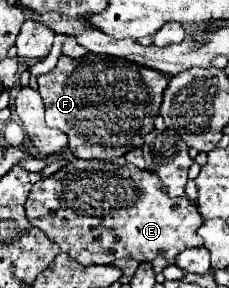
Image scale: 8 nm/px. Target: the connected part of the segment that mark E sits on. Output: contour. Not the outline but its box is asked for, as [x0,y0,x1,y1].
[25,159,203,265]

